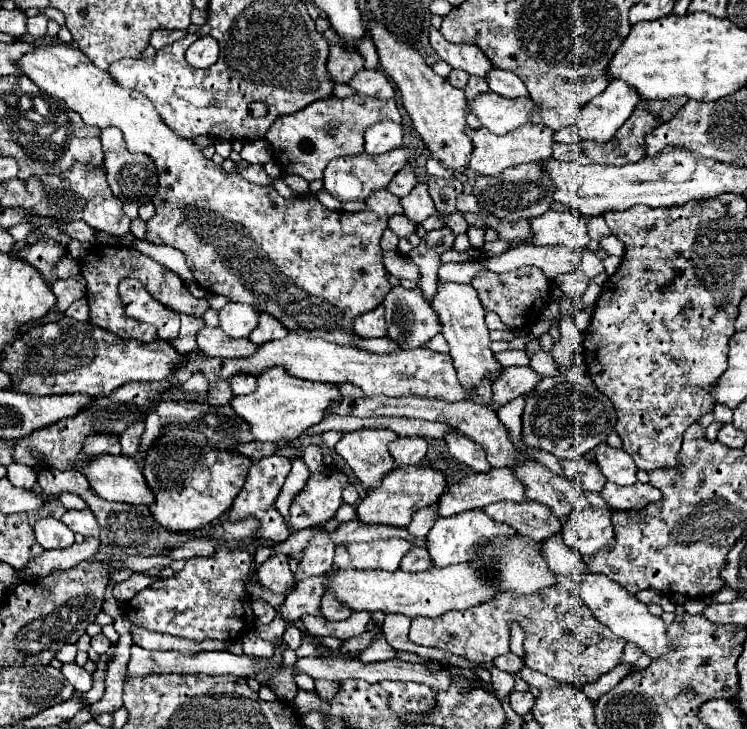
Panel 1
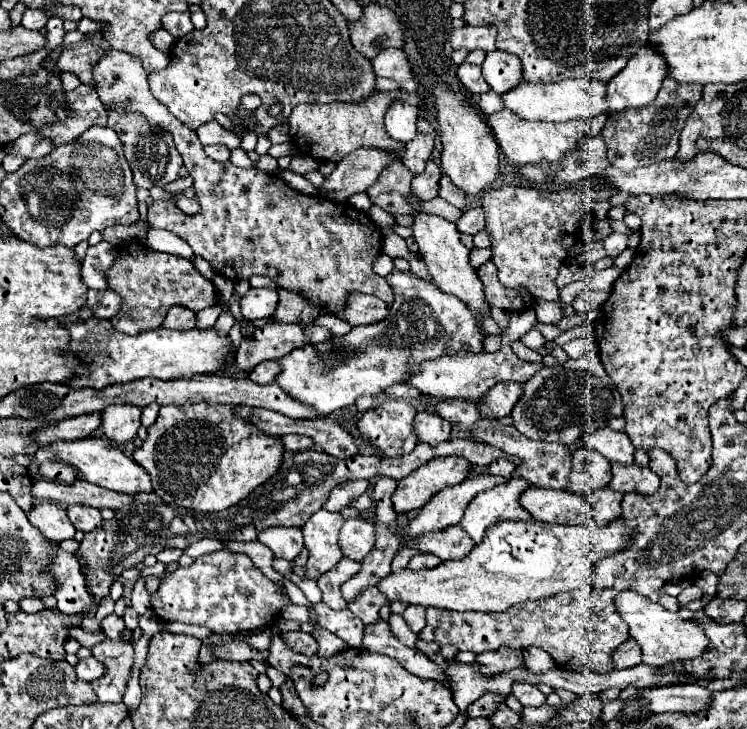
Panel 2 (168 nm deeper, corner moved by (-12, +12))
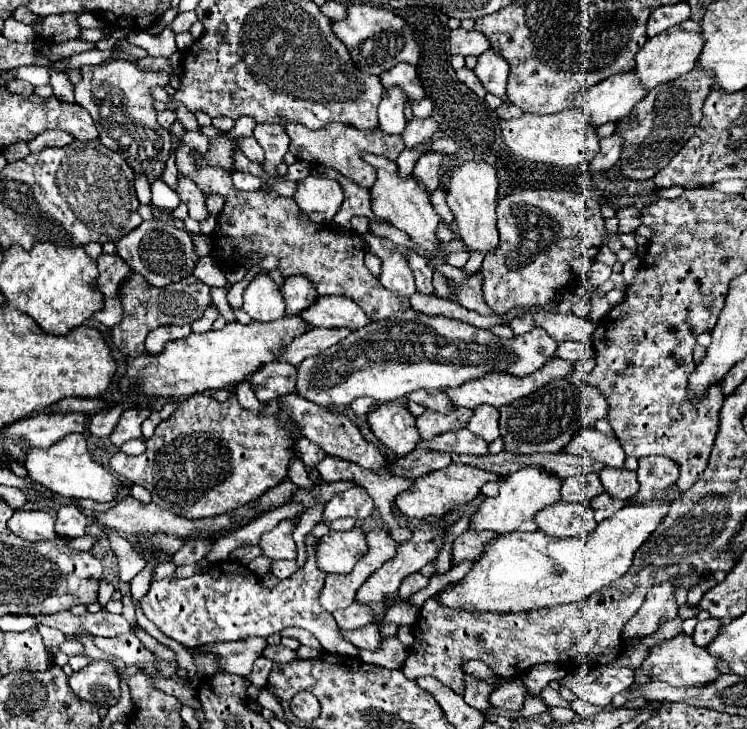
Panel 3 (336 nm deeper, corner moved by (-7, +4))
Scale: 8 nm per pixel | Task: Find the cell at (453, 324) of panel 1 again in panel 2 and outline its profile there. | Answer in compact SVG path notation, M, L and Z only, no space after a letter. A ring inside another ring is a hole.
M412 194L410 204L414 208L414 222L412 222L412 236L420 246L420 258L424 260L424 264L428 266L428 272L432 274L434 282L438 284L438 288L442 292L454 294L460 300L464 300L468 304L468 308L474 312L476 320L480 322L484 316L490 316L490 308L488 302L484 298L484 290L482 290L482 282L476 274L476 270L470 266L468 256L470 250L460 242L460 232L456 228L456 224L440 218L440 216L432 216L420 210L420 198Z

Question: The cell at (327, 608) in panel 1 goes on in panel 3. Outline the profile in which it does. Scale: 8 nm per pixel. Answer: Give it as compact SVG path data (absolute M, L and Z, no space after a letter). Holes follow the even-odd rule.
M387 402L369 412L367 424L381 444L393 454L405 456L419 444L419 432L415 428L415 416L407 412L403 402Z

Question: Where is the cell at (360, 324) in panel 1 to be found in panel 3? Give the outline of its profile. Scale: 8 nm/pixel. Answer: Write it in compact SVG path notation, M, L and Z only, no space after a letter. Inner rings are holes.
M319 296L317 302L301 316L309 326L317 328L349 328L359 330L371 324L371 318L347 296Z

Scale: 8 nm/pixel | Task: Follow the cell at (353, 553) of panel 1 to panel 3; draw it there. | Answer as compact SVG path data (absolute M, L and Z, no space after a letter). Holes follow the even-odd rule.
M359 528L347 530L347 532L337 532L331 530L321 538L319 544L319 556L317 564L323 572L331 574L347 574L353 570L353 564L367 552L367 546L363 546L357 538Z

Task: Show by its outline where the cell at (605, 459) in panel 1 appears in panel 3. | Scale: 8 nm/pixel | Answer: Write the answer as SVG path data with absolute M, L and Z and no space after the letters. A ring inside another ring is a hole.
M583 428L579 430L573 440L567 444L569 454L587 456L595 462L601 462L611 468L623 468L625 452L615 436L605 436L595 428Z

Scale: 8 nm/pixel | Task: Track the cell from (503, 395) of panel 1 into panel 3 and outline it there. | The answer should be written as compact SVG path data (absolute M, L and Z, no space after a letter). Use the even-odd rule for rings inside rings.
M481 404L479 408L473 410L467 428L477 436L483 436L483 440L493 442L499 436L499 410L495 406Z

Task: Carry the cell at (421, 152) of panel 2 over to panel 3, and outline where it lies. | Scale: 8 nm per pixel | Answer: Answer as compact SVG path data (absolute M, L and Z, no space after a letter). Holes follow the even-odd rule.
M413 118L405 132L403 132L403 142L405 142L405 148L407 150L413 150L415 146L419 144L427 144L433 140L433 134L437 130L437 122L433 118L425 118L425 120L419 120L419 118Z

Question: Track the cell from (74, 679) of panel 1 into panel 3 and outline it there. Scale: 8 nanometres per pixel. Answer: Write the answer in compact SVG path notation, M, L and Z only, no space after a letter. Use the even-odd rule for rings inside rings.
M89 662L69 678L69 684L79 698L97 706L113 706L119 698L119 674L109 662Z

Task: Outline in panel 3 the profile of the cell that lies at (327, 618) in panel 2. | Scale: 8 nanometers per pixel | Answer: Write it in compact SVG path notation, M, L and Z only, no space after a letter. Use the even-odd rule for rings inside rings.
M309 532L305 536L305 564L291 578L281 580L273 590L263 588L247 566L241 568L241 564L237 562L219 562L213 564L211 570L195 574L191 578L165 578L159 582L153 580L149 592L141 600L141 610L151 622L157 624L157 628L165 636L177 640L187 648L205 646L209 642L245 640L253 636L267 638L289 626L297 626L309 630L319 640L323 650L355 658L359 654L359 648L355 648L343 636L333 614L319 606L317 596L323 588L325 572L317 566L317 546L319 538Z

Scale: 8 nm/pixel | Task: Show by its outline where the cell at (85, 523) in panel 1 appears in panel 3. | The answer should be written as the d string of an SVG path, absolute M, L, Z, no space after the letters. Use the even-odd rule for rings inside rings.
M61 506L57 512L57 520L55 520L55 532L63 538L77 538L77 536L85 536L85 528L87 528L87 518L85 514L73 506Z

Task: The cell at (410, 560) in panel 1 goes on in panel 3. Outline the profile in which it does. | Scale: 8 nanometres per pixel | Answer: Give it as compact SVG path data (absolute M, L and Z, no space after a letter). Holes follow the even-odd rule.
M415 572L411 576L407 576L403 582L401 582L401 588L399 588L399 598L401 600L407 600L411 594L419 592L421 588L425 588L429 584L429 578L423 576L421 572Z

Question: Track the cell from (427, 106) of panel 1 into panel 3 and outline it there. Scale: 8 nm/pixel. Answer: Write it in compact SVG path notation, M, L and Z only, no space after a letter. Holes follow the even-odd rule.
M467 160L455 166L447 184L447 206L455 216L459 238L469 246L469 250L487 252L497 246L495 228L495 204L497 204L497 170L483 160Z

